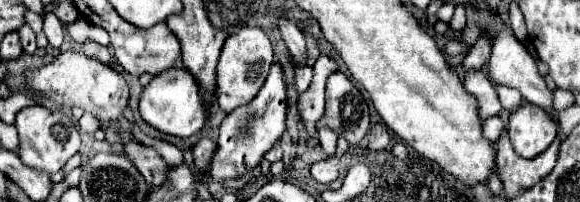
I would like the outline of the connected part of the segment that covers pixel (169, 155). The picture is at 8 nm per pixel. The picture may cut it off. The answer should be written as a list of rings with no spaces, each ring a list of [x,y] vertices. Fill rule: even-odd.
[[[133,123],[132,130],[136,136],[136,138],[146,146],[151,146],[163,156],[163,159],[167,164],[171,165],[179,165],[184,163],[184,158],[181,150],[172,144],[167,142],[163,142],[162,140],[157,140],[155,138],[149,138],[149,136],[145,136],[143,132],[139,129],[135,123]]]

